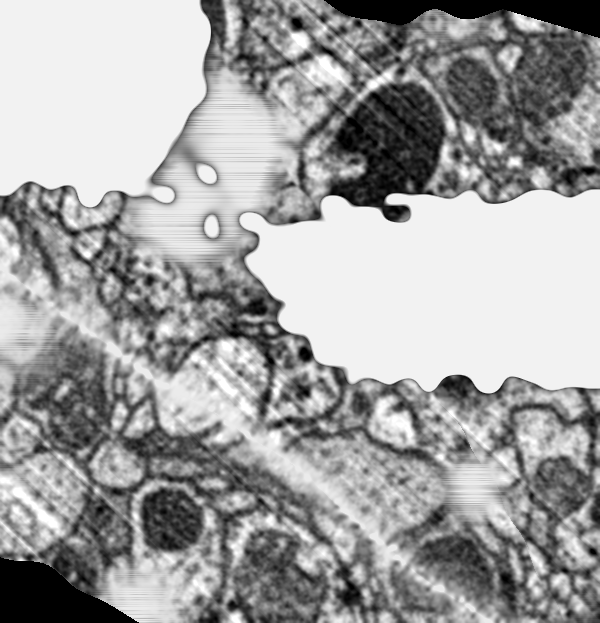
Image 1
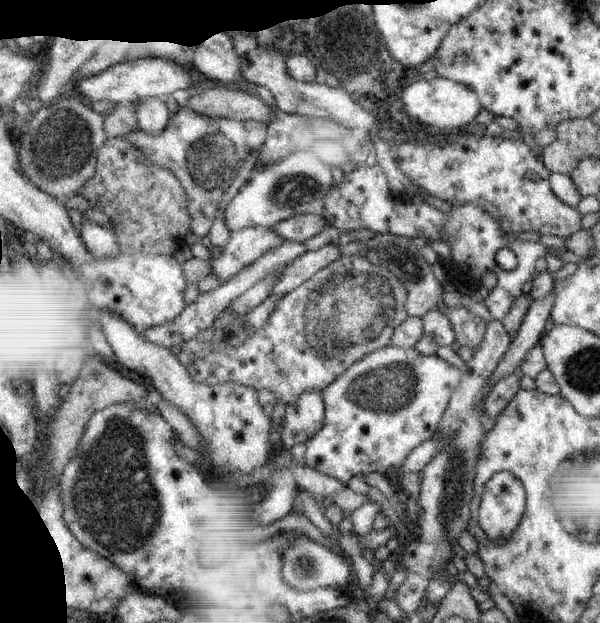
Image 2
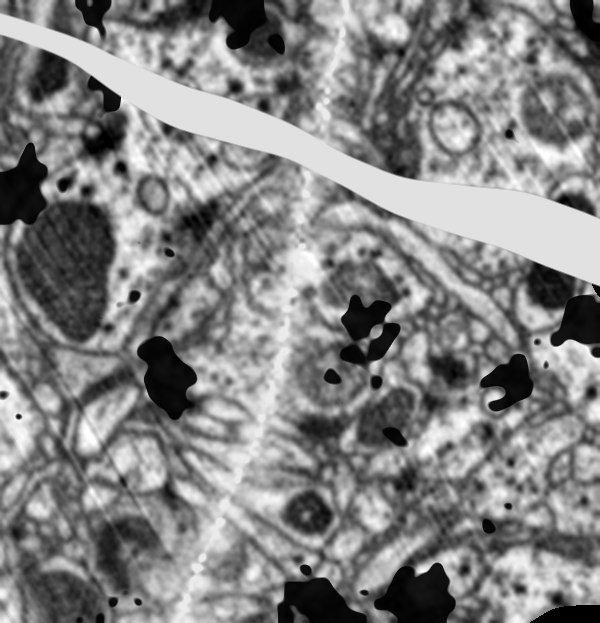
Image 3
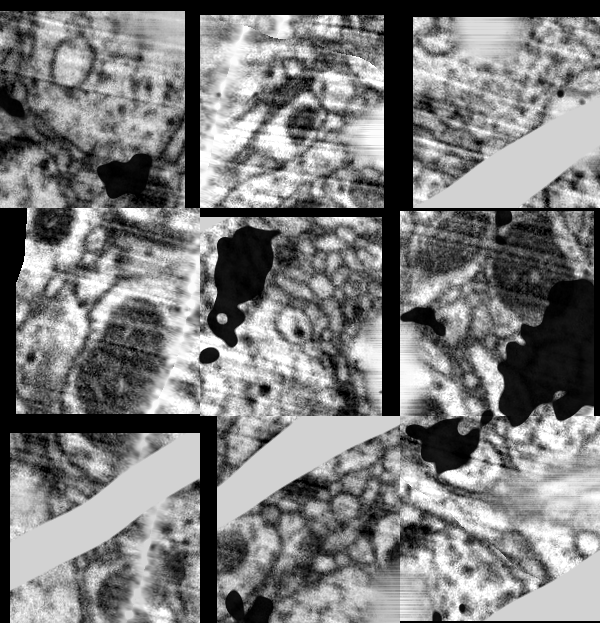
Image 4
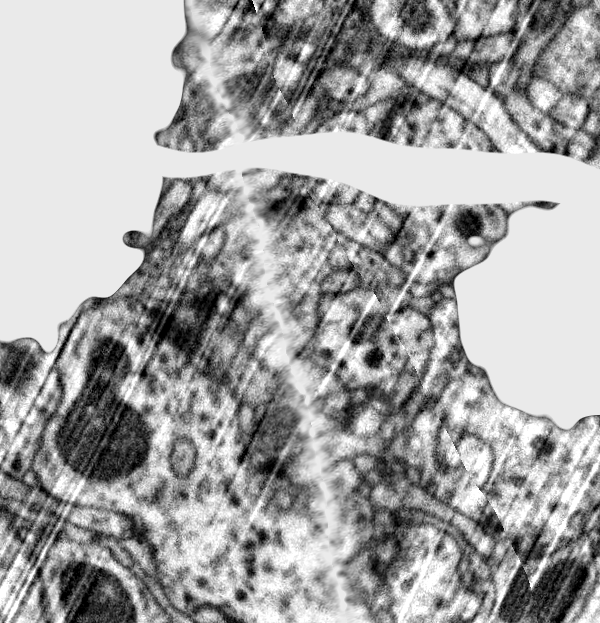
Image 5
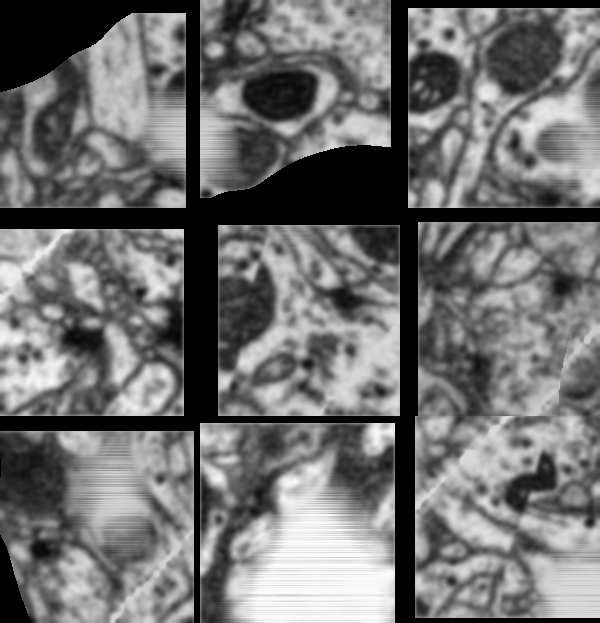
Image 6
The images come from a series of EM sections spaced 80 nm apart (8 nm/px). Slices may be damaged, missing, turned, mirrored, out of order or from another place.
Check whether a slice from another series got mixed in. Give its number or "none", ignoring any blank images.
1

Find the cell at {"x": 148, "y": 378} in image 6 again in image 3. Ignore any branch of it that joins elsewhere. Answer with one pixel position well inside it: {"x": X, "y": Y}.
{"x": 456, "y": 130}

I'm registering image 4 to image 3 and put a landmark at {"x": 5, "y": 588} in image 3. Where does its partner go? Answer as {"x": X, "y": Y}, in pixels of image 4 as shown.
{"x": 404, "y": 255}

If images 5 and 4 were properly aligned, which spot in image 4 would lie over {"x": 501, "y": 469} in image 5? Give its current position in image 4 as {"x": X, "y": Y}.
{"x": 98, "y": 72}

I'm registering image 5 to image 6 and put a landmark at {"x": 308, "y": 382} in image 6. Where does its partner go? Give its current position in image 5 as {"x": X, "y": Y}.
{"x": 211, "y": 473}

